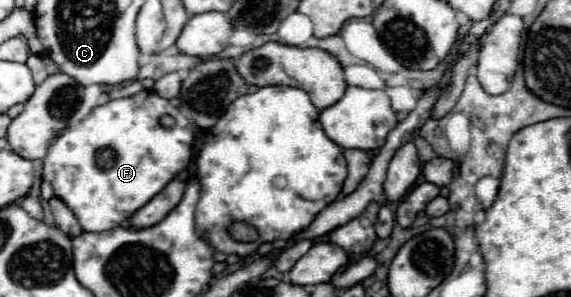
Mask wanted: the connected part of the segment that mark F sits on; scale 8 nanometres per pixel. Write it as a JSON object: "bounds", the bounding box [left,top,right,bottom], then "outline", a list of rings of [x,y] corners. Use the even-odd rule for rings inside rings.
{"bounds":[44,89,196,231],"outline":[[[142,89],[140,93],[136,93],[136,95],[132,95],[132,97],[122,97],[122,99],[112,99],[112,101],[108,101],[108,103],[104,103],[104,105],[98,105],[98,107],[94,107],[76,127],[72,127],[72,129],[64,129],[58,137],[56,137],[56,141],[54,141],[54,145],[50,145],[50,149],[48,149],[48,155],[46,155],[46,159],[44,159],[44,179],[52,185],[52,189],[54,189],[54,195],[56,197],[60,197],[70,209],[72,209],[72,213],[76,213],[76,219],[80,221],[80,227],[82,227],[82,231],[106,231],[106,229],[114,229],[114,227],[118,227],[122,221],[126,221],[132,213],[136,213],[140,207],[144,207],[156,193],[160,193],[160,189],[164,189],[164,185],[168,185],[184,167],[188,167],[188,163],[190,163],[190,159],[192,159],[192,145],[194,145],[194,133],[196,133],[196,127],[194,127],[194,123],[190,123],[168,99],[162,99],[160,95],[156,95],[154,91],[146,91],[146,89]],[[164,115],[170,115],[170,117],[174,117],[176,119],[176,125],[174,127],[162,127],[160,125],[160,117],[164,117]]]}

